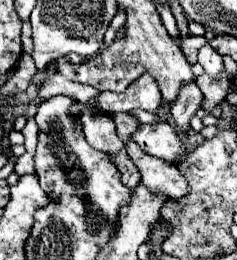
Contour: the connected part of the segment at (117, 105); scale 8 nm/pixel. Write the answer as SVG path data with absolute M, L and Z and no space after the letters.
M146 72L138 80L134 80L122 94L114 94L114 92L100 94L100 98L94 102L94 106L98 106L100 110L104 110L108 114L130 112L136 108L156 112L160 102L162 102L160 88L158 88L154 76L150 72Z

